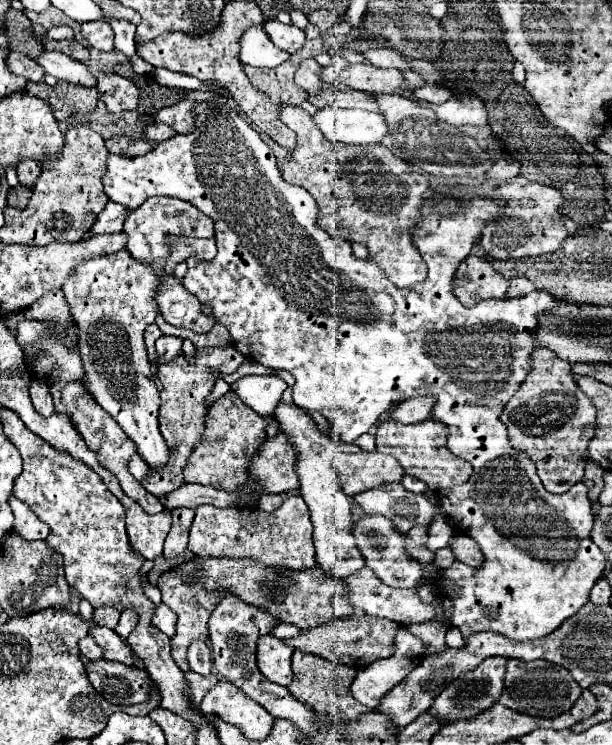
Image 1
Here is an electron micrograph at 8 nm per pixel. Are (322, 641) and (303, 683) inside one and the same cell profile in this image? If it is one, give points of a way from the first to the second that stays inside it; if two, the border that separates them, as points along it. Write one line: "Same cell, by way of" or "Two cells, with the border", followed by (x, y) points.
Two cells, with the border (295, 650), (316, 655), (316, 657), (322, 657), (322, 659), (327, 659), (332, 663), (344, 664), (357, 670)

